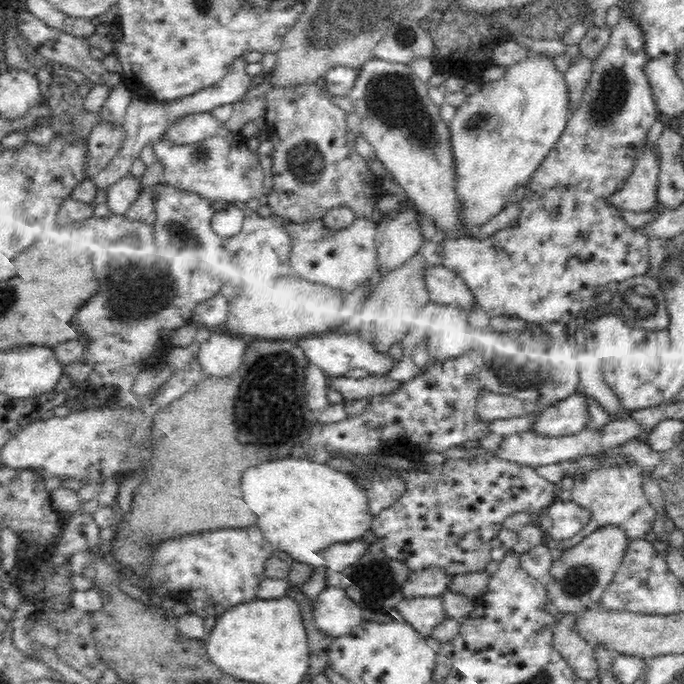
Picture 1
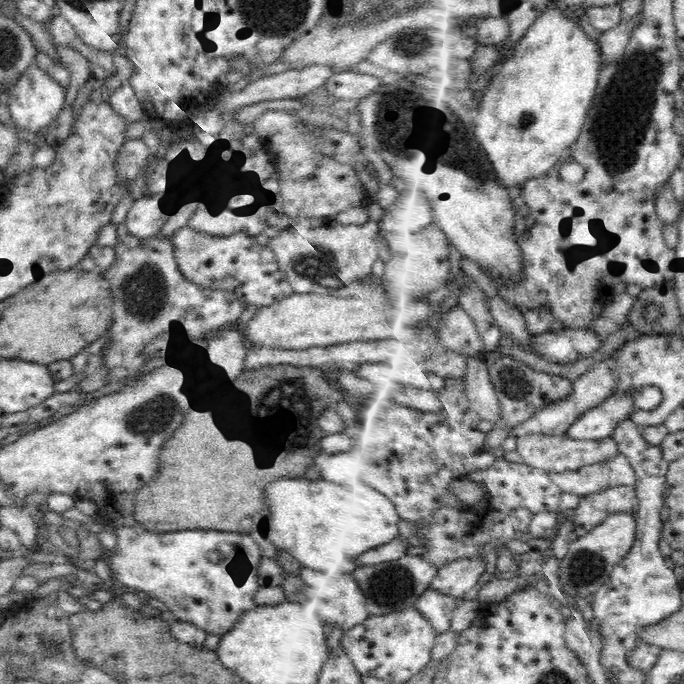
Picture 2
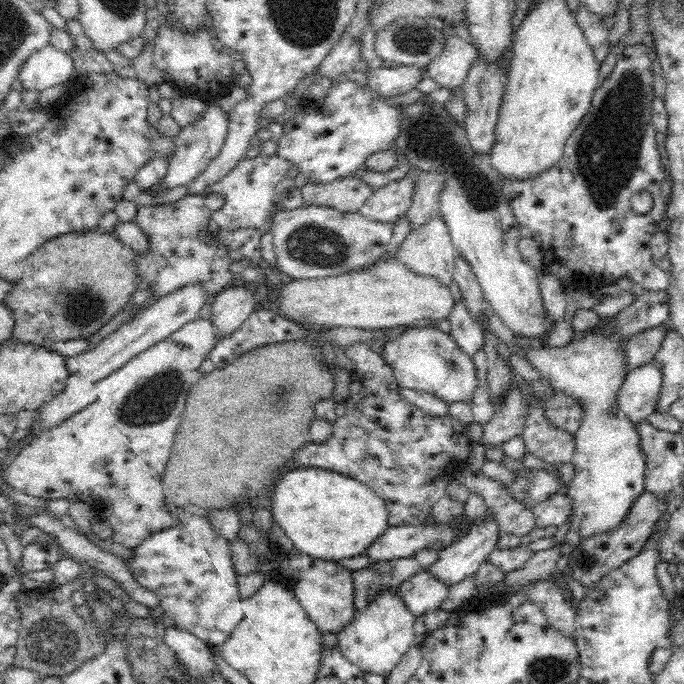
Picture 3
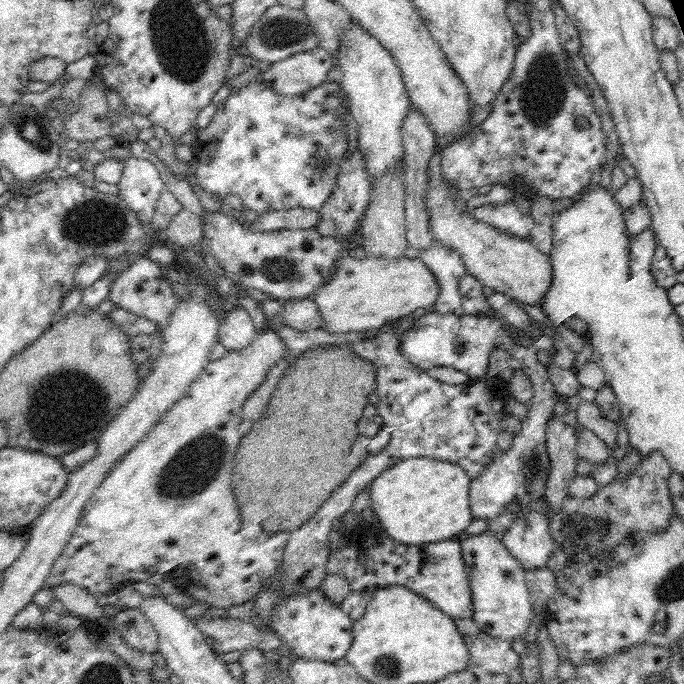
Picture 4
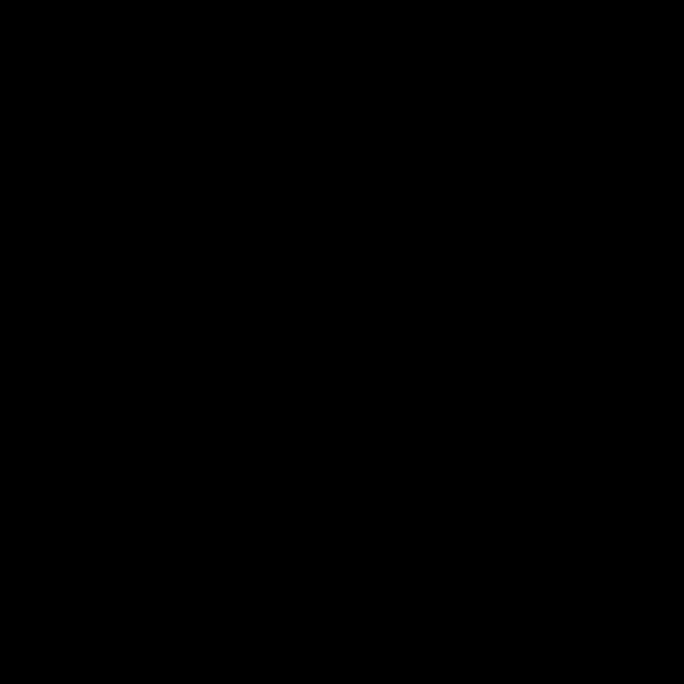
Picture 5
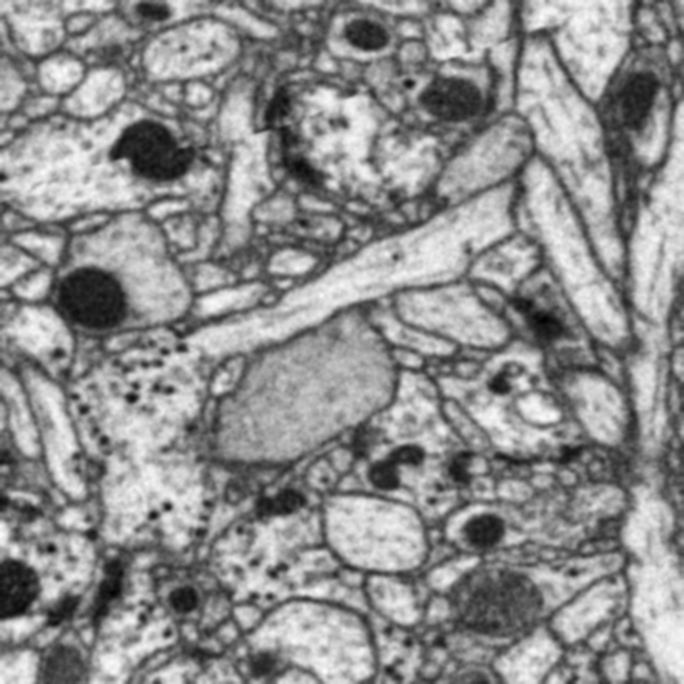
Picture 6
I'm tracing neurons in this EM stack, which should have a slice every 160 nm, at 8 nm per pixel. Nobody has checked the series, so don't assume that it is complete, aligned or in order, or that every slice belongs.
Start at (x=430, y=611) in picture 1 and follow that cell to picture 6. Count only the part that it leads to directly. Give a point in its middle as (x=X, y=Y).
(x=441, y=579)

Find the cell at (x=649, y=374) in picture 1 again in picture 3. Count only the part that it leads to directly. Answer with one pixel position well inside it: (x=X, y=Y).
(x=679, y=372)

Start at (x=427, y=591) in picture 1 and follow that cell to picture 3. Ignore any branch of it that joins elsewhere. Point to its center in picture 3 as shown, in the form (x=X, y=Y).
(x=459, y=561)

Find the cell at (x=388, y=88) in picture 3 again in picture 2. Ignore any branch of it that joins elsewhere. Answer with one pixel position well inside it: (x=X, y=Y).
(x=345, y=85)

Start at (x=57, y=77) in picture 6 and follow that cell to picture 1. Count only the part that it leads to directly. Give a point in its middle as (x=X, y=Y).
(x=15, y=93)

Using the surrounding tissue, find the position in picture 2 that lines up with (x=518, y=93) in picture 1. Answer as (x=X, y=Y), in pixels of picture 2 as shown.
(x=535, y=84)

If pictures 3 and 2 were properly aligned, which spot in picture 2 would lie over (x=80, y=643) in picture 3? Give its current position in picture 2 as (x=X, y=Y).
(x=80, y=650)

